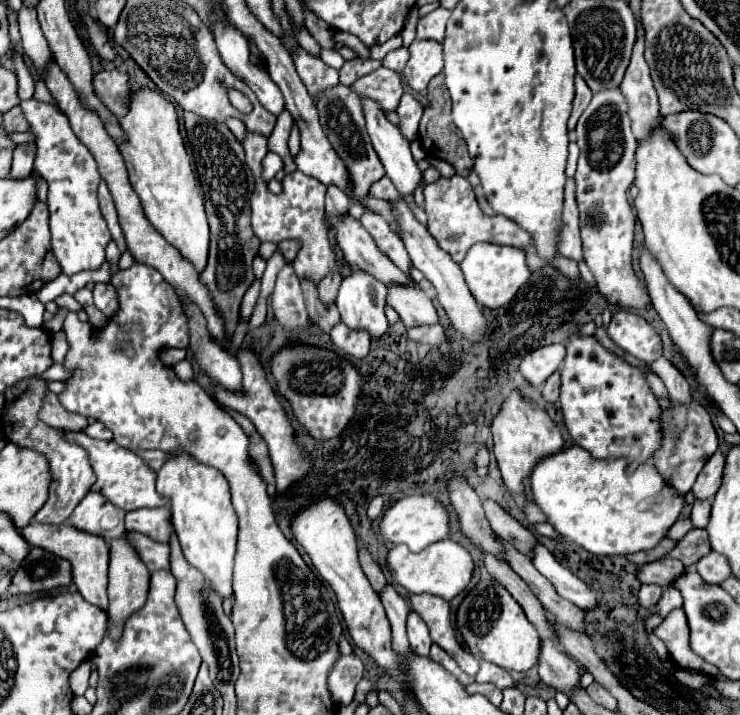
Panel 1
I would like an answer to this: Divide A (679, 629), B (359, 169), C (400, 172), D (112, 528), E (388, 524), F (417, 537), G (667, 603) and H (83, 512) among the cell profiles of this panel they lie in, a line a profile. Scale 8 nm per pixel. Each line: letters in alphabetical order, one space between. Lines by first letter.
A
B
C
D H
E F
G

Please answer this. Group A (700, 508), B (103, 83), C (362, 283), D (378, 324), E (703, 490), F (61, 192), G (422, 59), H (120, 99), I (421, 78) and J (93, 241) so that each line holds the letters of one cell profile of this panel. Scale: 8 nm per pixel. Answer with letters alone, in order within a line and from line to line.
A
B H
C D
E
F J
G I

